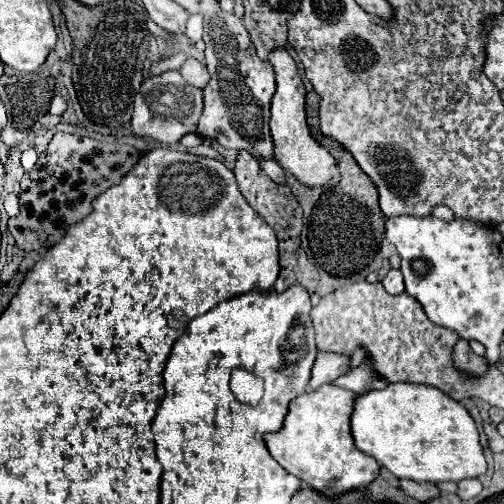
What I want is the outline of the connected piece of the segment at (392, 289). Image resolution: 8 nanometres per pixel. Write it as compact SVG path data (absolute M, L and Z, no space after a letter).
M389 270L389 274L381 282L389 294L403 294L405 292L403 276L399 274L399 270Z

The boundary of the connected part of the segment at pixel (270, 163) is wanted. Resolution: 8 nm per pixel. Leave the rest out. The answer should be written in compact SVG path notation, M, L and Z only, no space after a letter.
M263 160L261 162L261 168L265 170L265 174L277 182L277 184L285 184L285 170L275 162L275 160Z

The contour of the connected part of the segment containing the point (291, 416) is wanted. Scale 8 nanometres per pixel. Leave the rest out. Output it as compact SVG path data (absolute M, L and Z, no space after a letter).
M331 384L321 386L313 392L305 392L289 404L289 412L283 420L281 430L263 434L271 456L289 474L297 476L325 498L339 498L345 492L361 490L379 476L377 460L363 454L353 444L349 432L353 400L353 392Z

